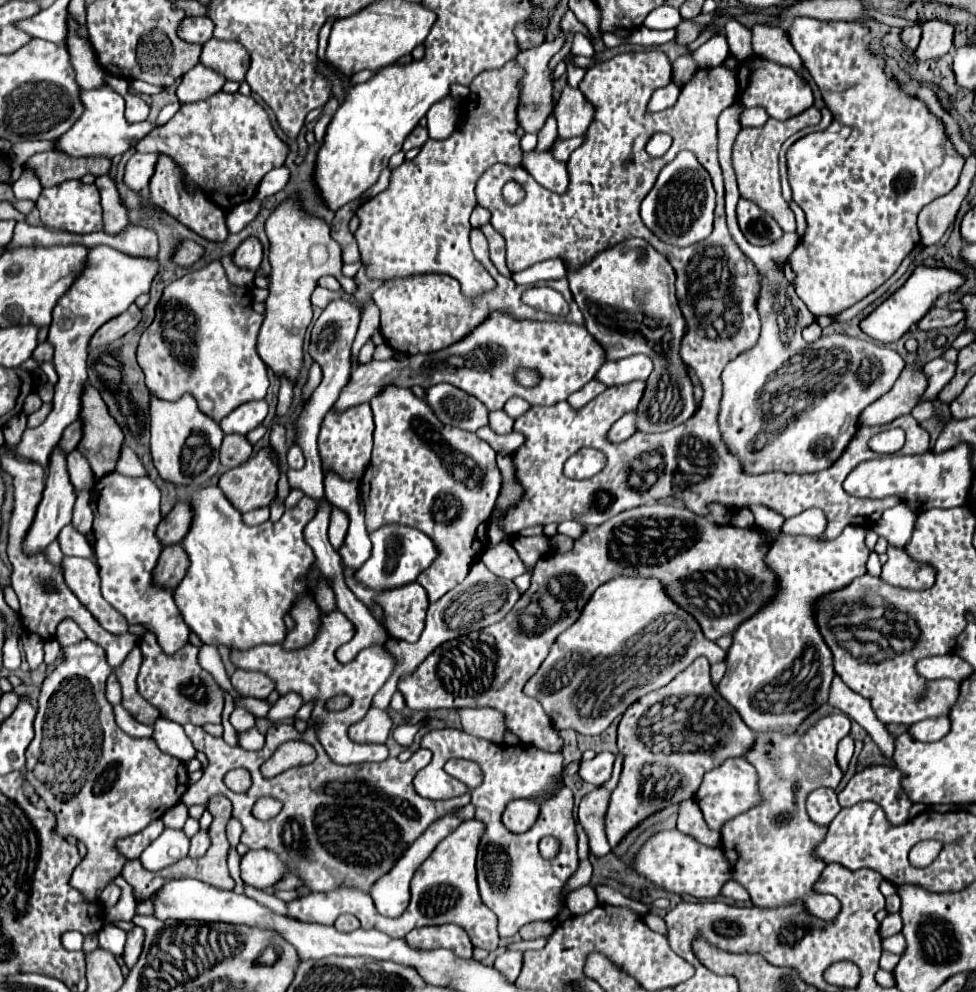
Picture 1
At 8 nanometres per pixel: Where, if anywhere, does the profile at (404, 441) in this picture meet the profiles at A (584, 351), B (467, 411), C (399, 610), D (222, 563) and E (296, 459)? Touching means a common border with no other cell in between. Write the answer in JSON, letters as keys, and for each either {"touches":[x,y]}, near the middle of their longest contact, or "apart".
{"A":{"touches":[388,385]},"B":{"touches":[442,421]},"C":{"touches":[425,591]},"D":"apart","E":"apart"}

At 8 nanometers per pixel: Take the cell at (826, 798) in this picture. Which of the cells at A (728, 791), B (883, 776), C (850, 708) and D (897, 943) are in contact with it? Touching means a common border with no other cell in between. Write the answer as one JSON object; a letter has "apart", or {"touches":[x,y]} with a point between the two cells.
{"A":"apart","B":{"touches":[838,801]},"C":"apart","D":"apart"}

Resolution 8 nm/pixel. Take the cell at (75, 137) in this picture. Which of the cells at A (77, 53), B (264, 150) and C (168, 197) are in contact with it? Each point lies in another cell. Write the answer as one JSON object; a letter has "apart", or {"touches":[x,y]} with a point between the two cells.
{"A":{"touches":[91,88]},"B":{"touches":[160,125]},"C":"apart"}

